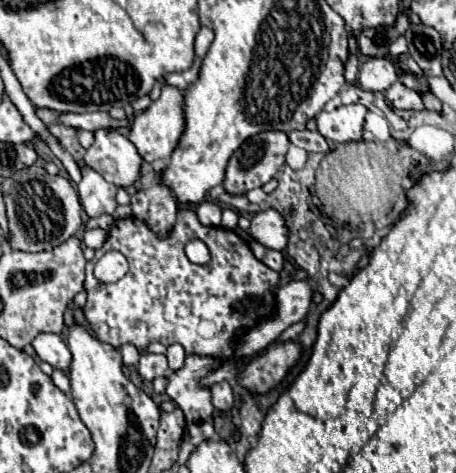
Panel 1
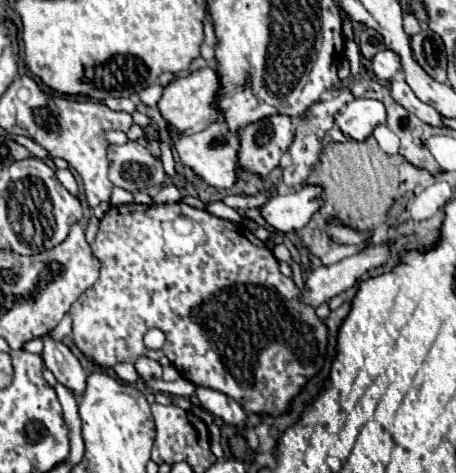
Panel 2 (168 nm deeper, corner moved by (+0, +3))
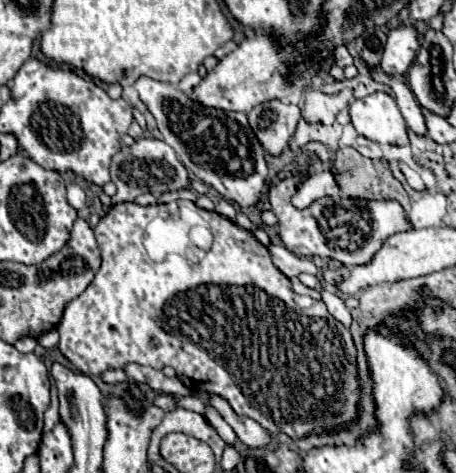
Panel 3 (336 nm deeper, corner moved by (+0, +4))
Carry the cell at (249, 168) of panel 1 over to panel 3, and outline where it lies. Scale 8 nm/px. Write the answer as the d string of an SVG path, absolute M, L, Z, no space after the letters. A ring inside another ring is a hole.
M273 99L255 105L247 117L263 149L271 155L281 155L289 137L295 133L301 111L297 105Z

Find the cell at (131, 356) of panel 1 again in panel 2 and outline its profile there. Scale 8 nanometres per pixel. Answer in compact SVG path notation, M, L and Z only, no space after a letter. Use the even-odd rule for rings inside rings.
M129 362L115 364L113 370L115 370L115 374L117 374L121 380L125 380L125 382L137 382L137 380L139 380L139 374L135 372L135 366L129 364Z

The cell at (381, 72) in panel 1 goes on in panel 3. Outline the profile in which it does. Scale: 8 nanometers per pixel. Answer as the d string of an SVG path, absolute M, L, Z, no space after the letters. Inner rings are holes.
M415 23L393 27L389 31L389 39L385 45L381 69L393 77L405 75L415 59L417 49L419 49L419 31Z

